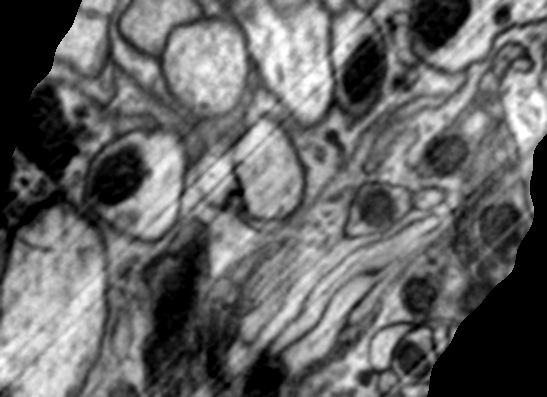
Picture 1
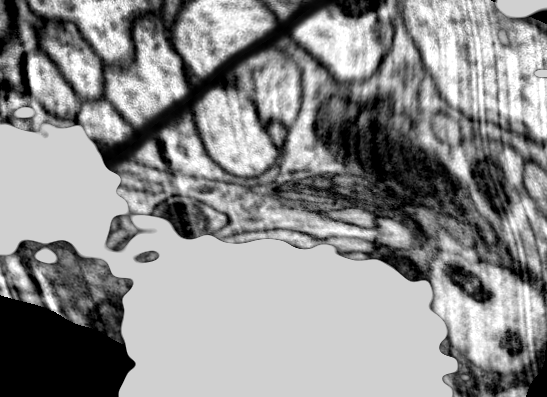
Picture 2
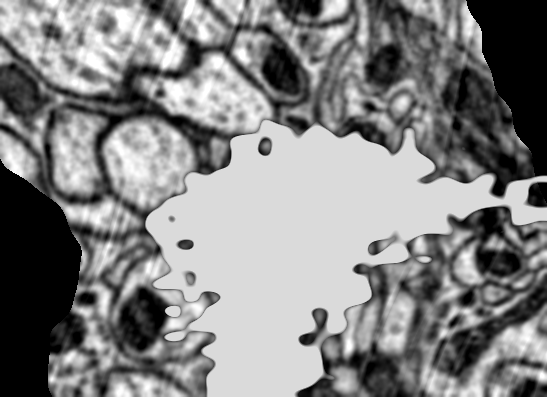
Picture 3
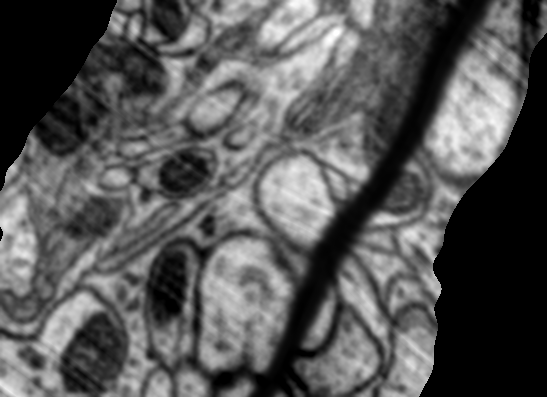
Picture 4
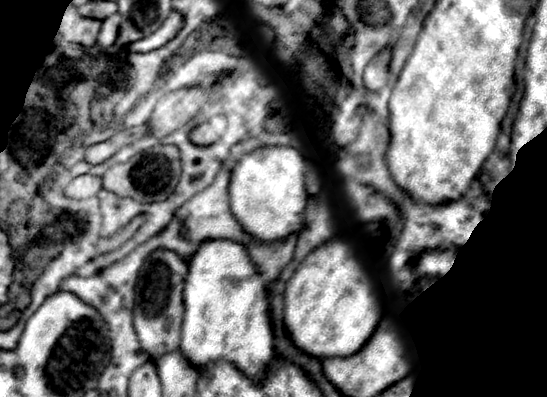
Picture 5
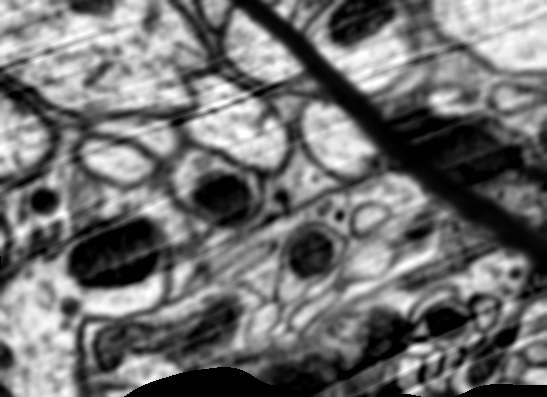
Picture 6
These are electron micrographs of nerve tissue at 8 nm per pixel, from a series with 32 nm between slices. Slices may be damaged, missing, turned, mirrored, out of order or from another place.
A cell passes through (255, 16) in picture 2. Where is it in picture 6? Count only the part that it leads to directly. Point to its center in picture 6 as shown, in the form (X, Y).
(267, 45)

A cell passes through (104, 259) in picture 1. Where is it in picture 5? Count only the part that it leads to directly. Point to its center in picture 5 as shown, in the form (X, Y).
(449, 99)

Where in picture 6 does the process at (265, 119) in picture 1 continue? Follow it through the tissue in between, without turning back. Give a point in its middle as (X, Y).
(338, 140)

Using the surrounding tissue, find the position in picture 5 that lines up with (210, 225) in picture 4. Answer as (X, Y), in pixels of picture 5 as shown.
(188, 237)

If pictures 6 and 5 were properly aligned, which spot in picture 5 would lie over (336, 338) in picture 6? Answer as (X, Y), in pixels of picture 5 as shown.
(89, 113)

